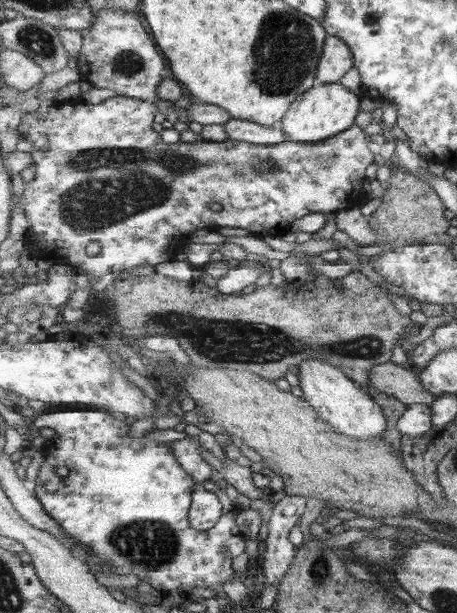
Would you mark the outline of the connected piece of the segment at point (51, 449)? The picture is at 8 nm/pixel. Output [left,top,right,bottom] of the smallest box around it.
[32,410,246,593]

